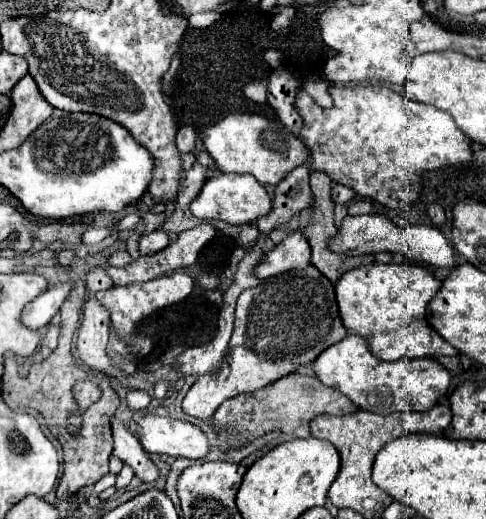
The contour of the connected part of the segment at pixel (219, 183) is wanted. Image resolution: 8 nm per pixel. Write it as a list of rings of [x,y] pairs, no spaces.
[[[218,174],[214,178],[208,178],[200,190],[200,194],[192,200],[190,212],[196,218],[204,220],[222,220],[228,224],[250,224],[258,216],[268,214],[272,208],[272,200],[264,186],[256,182],[256,178],[248,174]]]

